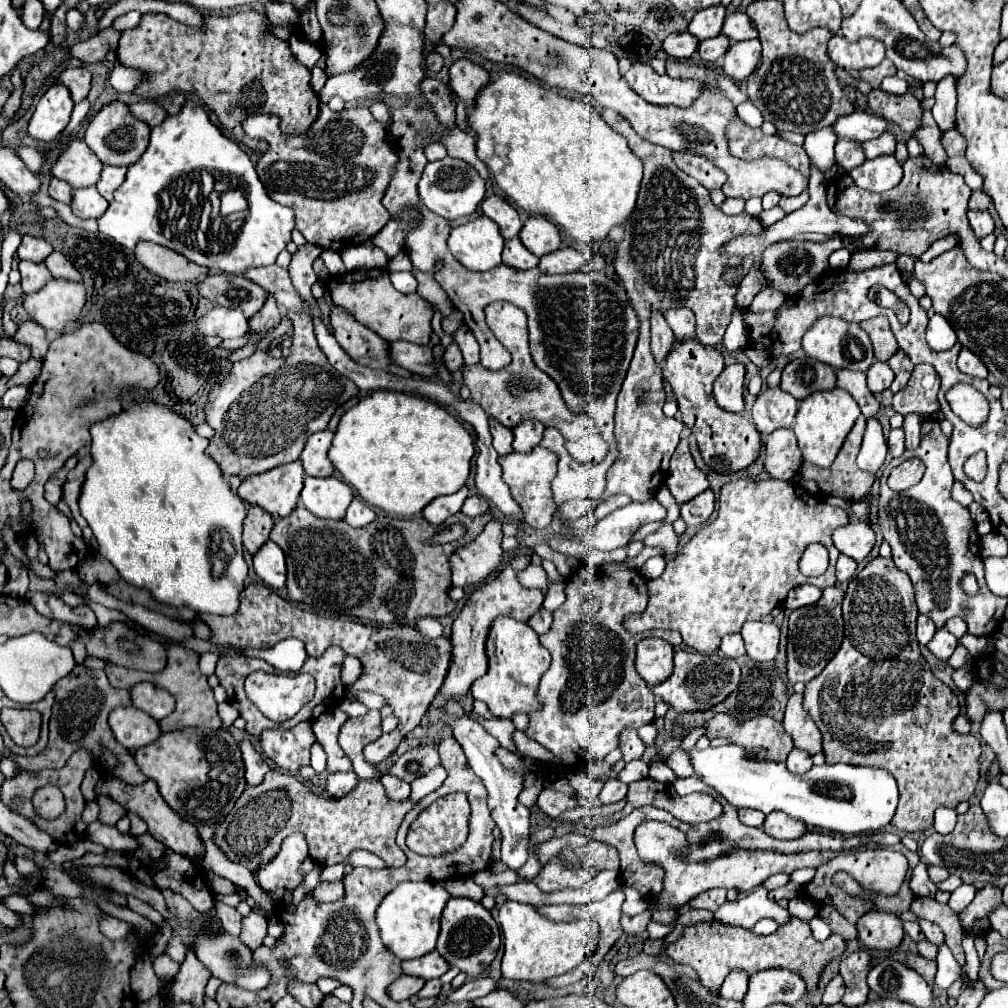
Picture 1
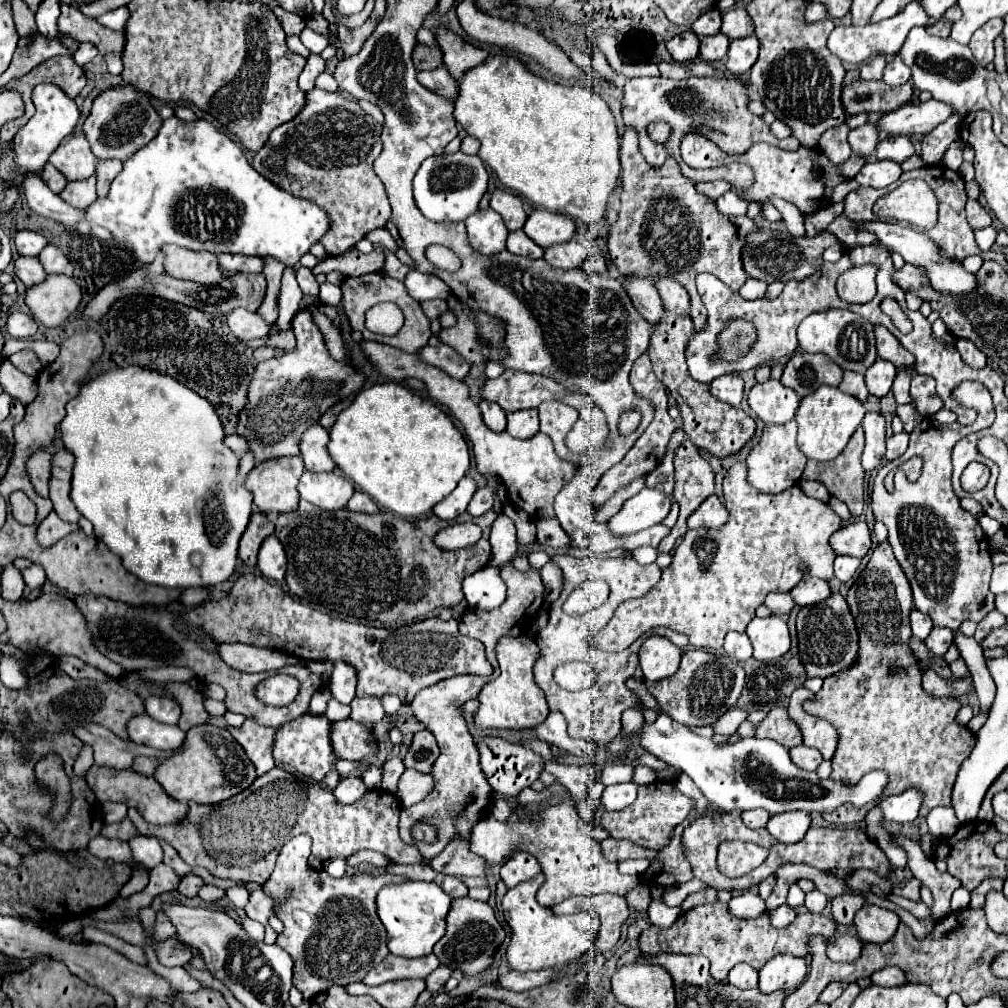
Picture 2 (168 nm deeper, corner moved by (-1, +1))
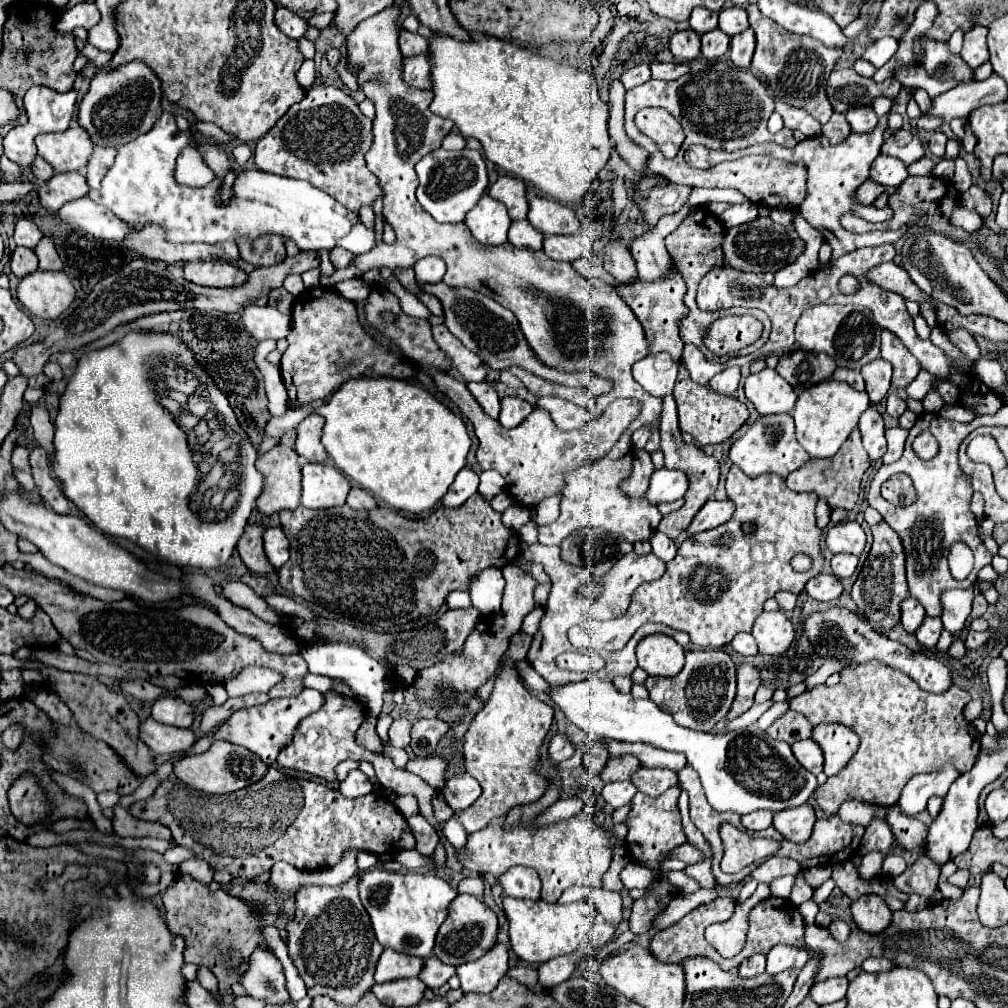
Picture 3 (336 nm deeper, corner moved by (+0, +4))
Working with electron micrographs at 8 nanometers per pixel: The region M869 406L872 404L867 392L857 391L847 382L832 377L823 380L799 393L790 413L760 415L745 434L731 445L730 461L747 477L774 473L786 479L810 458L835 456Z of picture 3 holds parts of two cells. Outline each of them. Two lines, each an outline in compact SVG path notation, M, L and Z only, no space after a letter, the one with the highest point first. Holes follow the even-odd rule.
M829 378L806 388L798 394L792 416L796 426L796 437L800 446L811 458L831 458L835 456L858 425L859 418L869 406L869 396L865 391L857 391L847 382Z
M792 413L760 415L749 429L735 440L729 450L732 465L738 466L747 477L774 473L786 479L789 474L799 470L810 460L809 453L800 446L796 437L796 426Z

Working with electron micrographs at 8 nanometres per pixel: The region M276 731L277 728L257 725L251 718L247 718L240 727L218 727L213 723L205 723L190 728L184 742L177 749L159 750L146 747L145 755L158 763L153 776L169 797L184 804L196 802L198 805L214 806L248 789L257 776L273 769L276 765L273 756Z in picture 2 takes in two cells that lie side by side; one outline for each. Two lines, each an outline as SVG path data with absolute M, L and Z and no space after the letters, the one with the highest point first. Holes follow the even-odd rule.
M247 718L240 727L227 728L232 737L243 747L246 756L257 771L257 776L262 776L273 769L276 765L273 744L277 728L257 725L251 718Z
M213 723L190 728L184 742L177 749L146 747L145 755L158 763L153 776L165 793L184 804L196 802L198 805L217 805L248 789L257 778L254 765L243 747L228 732L228 728L218 727Z

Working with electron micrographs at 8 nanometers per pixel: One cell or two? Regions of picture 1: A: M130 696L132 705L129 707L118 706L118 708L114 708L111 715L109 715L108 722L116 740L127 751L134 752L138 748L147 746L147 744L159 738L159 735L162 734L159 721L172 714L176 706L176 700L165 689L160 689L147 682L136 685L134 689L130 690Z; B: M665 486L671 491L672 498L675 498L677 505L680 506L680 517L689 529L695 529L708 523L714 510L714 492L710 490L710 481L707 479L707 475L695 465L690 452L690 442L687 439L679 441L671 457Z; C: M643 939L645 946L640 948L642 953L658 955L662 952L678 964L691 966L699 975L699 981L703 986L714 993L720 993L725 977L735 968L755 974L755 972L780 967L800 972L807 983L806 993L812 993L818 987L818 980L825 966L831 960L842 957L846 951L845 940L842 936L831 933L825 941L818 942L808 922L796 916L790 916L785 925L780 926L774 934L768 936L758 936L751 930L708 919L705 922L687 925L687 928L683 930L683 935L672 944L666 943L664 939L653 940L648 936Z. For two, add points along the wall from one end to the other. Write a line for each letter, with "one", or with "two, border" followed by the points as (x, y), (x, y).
A: two, border (131, 705), (135, 705), (158, 721)
B: two, border (709, 490), (705, 489), (680, 506)
C: one

